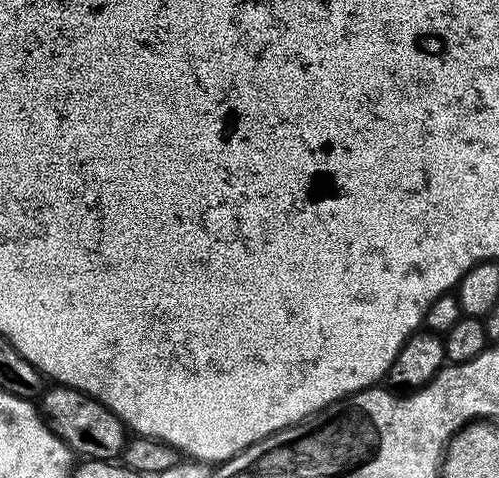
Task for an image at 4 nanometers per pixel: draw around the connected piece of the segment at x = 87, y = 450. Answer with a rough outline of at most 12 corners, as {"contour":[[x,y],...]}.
{"contour":[[61,384],[41,395],[55,436],[114,460],[128,427],[103,402]]}

